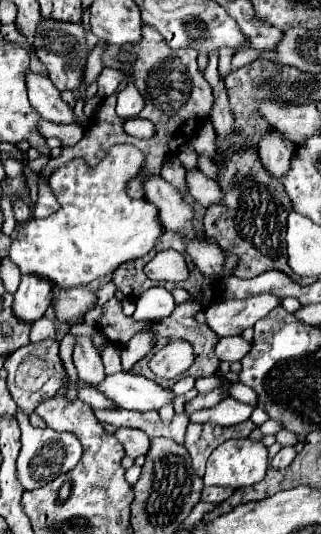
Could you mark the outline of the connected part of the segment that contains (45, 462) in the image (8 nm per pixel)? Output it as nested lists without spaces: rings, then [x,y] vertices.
[[[18,410],[16,418],[18,418],[20,430],[22,430],[22,450],[20,450],[20,456],[16,462],[18,464],[18,480],[22,482],[22,486],[26,490],[42,488],[78,464],[78,460],[82,458],[82,444],[78,442],[78,438],[74,434],[56,432],[50,428],[38,430],[28,422],[28,416],[22,414],[22,410]]]

